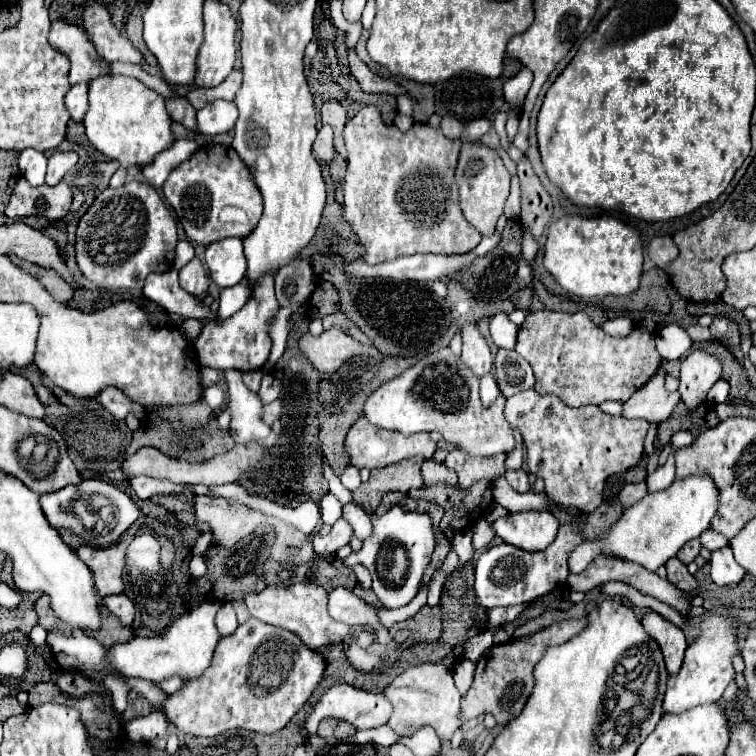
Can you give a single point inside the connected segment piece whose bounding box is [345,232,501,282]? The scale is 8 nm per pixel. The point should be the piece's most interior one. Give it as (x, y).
(420, 267)

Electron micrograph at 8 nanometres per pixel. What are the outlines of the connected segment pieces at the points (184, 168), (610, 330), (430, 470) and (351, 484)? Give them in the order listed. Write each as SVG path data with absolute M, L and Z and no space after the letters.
M203 146L203 148L199 148L189 160L179 164L171 172L171 176L163 184L163 192L165 192L165 198L169 200L169 204L175 208L177 218L179 218L181 226L185 228L187 238L199 246L207 246L211 242L217 242L217 240L223 240L229 236L245 238L247 234L251 234L257 228L257 222L259 222L261 212L263 212L261 194L259 194L257 186L251 182L251 174L249 174L247 166L237 156L237 152L229 146Z
M613 318L613 320L607 320L603 324L603 330L611 336L619 336L619 338L625 338L629 336L633 330L635 330L635 324L631 318Z
M425 460L421 466L421 476L425 486L457 486L457 476L453 470L437 464L435 460Z
M345 468L345 472L341 474L341 482L343 482L343 486L347 488L347 490L355 490L359 484L361 484L361 480L359 480L359 470L357 468Z

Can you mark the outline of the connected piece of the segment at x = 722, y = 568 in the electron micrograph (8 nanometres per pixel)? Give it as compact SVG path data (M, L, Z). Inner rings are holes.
M729 546L719 548L715 552L711 552L711 578L719 584L719 586L727 586L727 584L737 584L745 570L735 562L733 558L733 550Z

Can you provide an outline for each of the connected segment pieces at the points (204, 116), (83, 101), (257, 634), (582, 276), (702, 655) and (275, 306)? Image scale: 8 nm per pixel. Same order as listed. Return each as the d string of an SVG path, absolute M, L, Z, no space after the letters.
M215 100L197 112L197 132L211 136L231 132L235 120L237 120L237 106L233 102Z
M87 82L71 86L71 90L65 96L65 106L71 114L73 120L83 120L85 110L87 110Z
M249 618L231 636L219 640L207 672L193 682L185 682L181 692L171 694L163 712L185 734L217 736L233 728L273 734L283 730L303 708L319 686L323 672L323 656L307 648L299 636Z
M563 216L557 222L553 222L547 230L543 264L545 264L545 270L559 282L561 288L565 288L569 294L579 296L583 300L605 298L609 294L627 296L639 288L641 264L643 264L643 244L641 244L637 230L633 230L631 226L623 224L621 220L617 220L613 216L593 218Z
M707 612L699 624L699 638L687 646L685 660L681 670L675 676L669 676L667 680L667 692L663 700L663 710L667 714L679 714L687 708L699 706L699 704L711 704L717 702L727 688L727 684L733 680L735 670L731 666L731 658L737 654L735 646L735 618L723 618L719 614Z
M267 276L253 292L253 296L247 300L247 304L235 312L231 318L223 322L209 322L199 338L195 340L195 352L197 360L203 366L209 368L233 368L233 370L259 370L271 352L271 336L269 328L279 312L279 302L273 292L273 278Z

